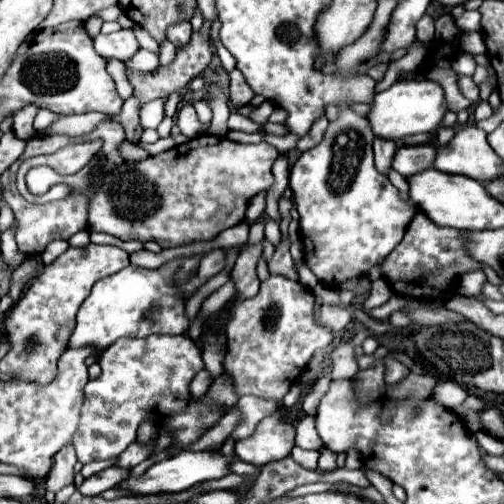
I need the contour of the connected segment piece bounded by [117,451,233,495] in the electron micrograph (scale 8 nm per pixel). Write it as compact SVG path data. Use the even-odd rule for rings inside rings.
M183 451L183 453L177 453L175 457L171 459L165 459L161 463L155 463L153 467L149 467L141 477L135 477L135 479L125 479L121 481L121 485L117 489L125 489L125 491L131 491L133 495L155 495L155 493L177 493L177 491L183 491L183 489L189 489L201 481L207 481L207 479L219 479L223 475L229 473L229 463L233 459L229 457L223 457L221 453L207 453L207 451L199 451L199 453L193 453L193 451Z

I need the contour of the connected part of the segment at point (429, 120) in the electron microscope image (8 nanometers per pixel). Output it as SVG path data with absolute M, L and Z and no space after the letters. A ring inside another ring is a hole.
M405 77L399 79L395 85L391 85L387 91L375 95L375 103L367 119L377 137L397 139L397 137L417 135L417 133L435 133L445 113L447 113L447 101L439 83L429 79L417 81L413 77Z

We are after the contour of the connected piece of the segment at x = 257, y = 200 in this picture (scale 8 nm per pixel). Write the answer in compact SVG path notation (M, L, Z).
M261 192L250 199L245 213L245 220L249 225L264 211L266 206L265 196L266 192Z

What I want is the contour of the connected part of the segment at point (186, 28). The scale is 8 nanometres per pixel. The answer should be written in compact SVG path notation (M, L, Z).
M181 21L179 25L171 25L171 29L167 29L167 39L175 45L175 47L183 47L191 37L191 25L187 21Z

